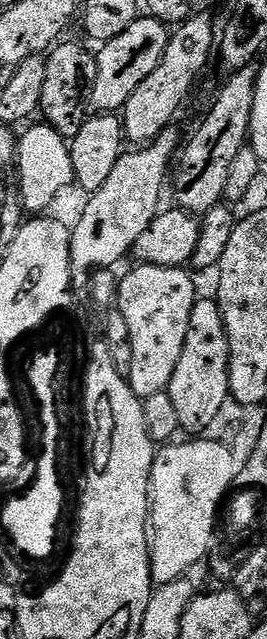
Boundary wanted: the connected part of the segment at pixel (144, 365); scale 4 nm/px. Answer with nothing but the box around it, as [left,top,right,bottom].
[115,266,198,398]

